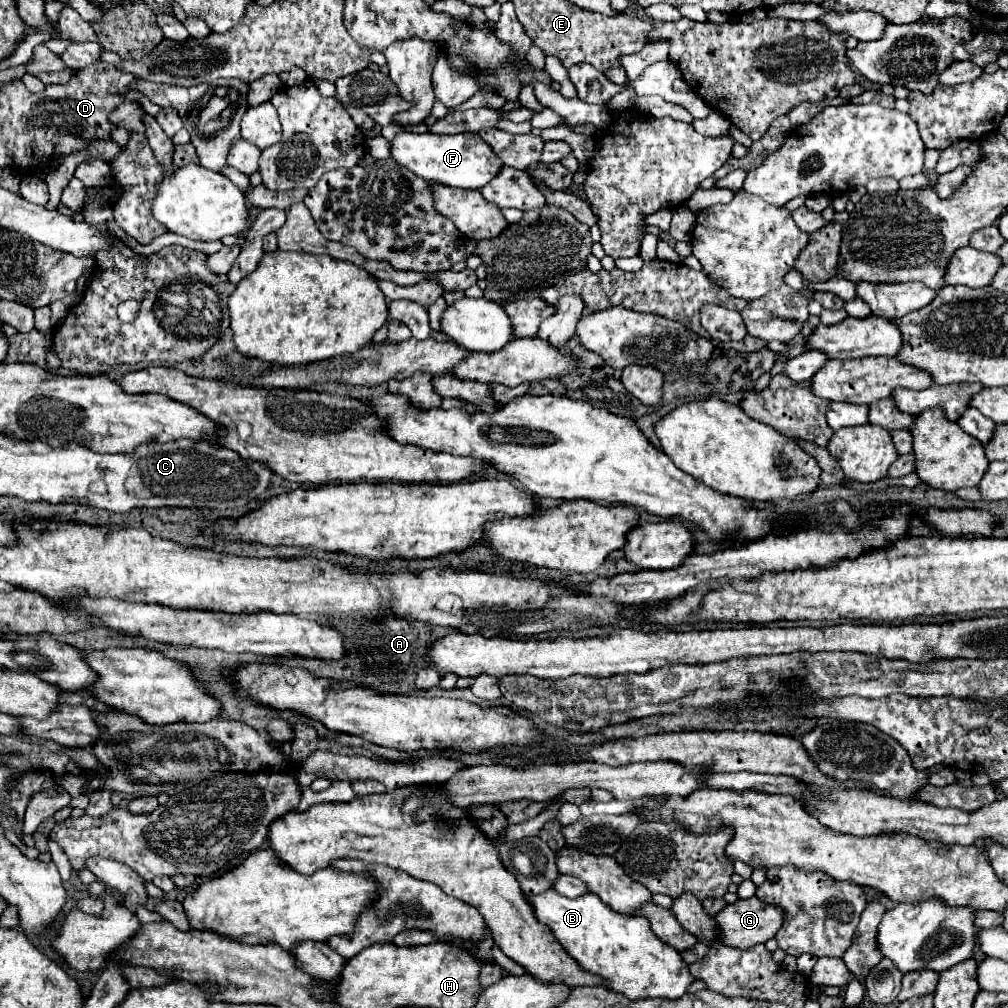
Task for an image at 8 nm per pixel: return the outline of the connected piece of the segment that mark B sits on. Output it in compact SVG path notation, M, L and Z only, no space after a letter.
M546 890L544 894L536 894L530 898L536 918L542 924L548 924L556 940L562 944L562 948L582 966L582 970L596 974L604 980L604 986L626 996L628 1000L644 1000L644 998L680 998L686 994L690 984L694 982L688 964L682 960L680 952L676 952L672 946L666 946L650 928L650 922L644 916L624 916L608 910L596 898L594 894L582 894L578 898L566 898L556 894L554 890Z

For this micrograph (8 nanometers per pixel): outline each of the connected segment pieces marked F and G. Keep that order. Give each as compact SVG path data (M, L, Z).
M398 132L396 138L392 140L392 158L424 180L470 190L480 190L482 186L486 186L504 166L498 154L492 150L492 146L488 146L474 132L462 134Z
M752 896L748 900L728 904L714 918L720 922L720 932L724 934L722 944L750 948L776 936L784 924L784 910Z

